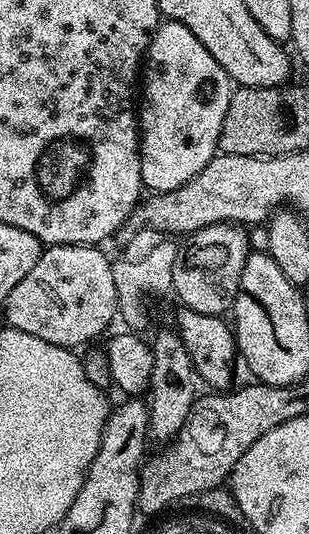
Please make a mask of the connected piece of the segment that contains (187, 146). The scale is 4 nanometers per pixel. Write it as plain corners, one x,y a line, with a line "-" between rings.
164,20
161,21
158,29
151,31
148,40
148,53
142,63
142,94
144,90
144,99
141,102
139,99
138,102
140,181
147,189
149,186
149,191
164,194
168,190
173,190
182,184
186,184
194,176
198,176
202,172
202,168
206,168
206,164
210,164
210,160
216,157
220,144
220,133
222,132
222,120
226,120
226,108
230,108
230,96
233,89
234,83
222,68
222,64
218,64
218,60
214,60
214,56
210,56
210,52
206,52
206,48
202,48
202,43
199,42
198,36
194,36
194,32
190,32
190,28
186,28
186,24

